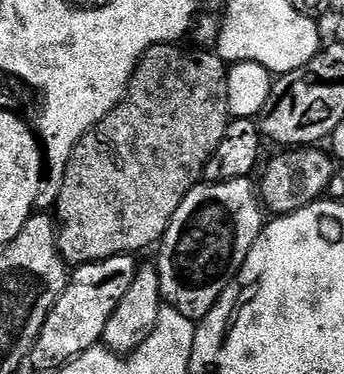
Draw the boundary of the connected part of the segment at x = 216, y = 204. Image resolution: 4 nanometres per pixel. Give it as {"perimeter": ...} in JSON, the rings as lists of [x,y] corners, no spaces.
{"perimeter":[[[240,177],[234,181],[214,181],[196,185],[179,203],[179,211],[171,219],[165,236],[159,242],[161,254],[155,258],[159,283],[161,284],[161,300],[168,308],[179,311],[179,315],[187,315],[195,323],[200,323],[215,307],[215,303],[223,295],[223,291],[235,279],[235,275],[243,267],[251,247],[257,236],[261,234],[263,206],[256,184],[252,185],[249,177]]]}

